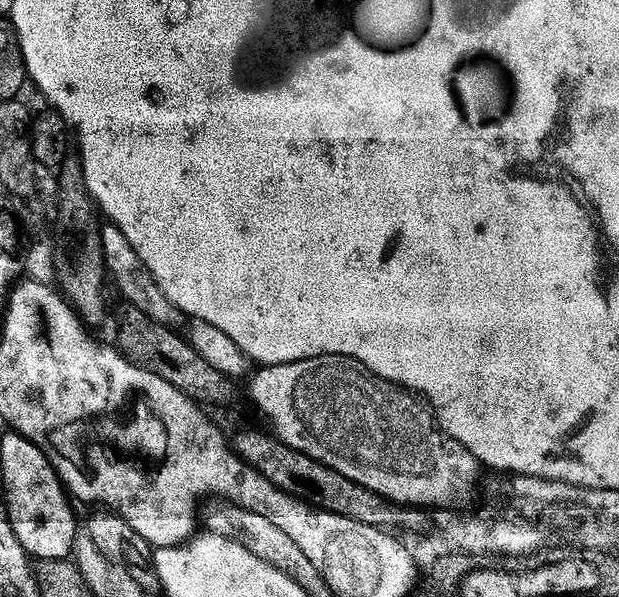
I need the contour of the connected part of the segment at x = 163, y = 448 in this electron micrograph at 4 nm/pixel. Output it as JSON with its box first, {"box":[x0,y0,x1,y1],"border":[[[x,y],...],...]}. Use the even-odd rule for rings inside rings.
{"box":[75,392,167,476],"border":[[[131,392],[131,400],[119,404],[115,412],[79,412],[75,424],[79,424],[79,456],[87,464],[79,472],[147,472],[147,476],[167,472],[167,424],[159,420],[159,412],[151,408],[151,400],[143,392]],[[103,452],[111,452],[111,456],[103,460]],[[95,464],[107,464],[107,468],[95,468]]]}

